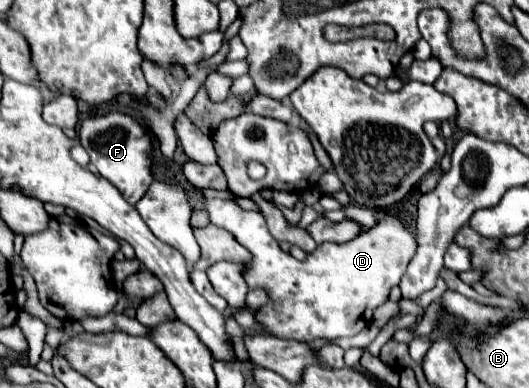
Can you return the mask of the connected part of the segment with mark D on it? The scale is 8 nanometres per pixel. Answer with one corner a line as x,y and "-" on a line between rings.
208,199
204,209
210,213
210,223
230,231
252,253
246,271
248,285
252,289
264,287
270,293
270,301
260,307
256,319
270,335
280,339
354,337
372,321
374,309
386,301
390,289
400,283
406,265
418,249
412,221
384,215
372,229
362,231
352,241
340,245
322,243
306,261
296,261
278,247
260,211
242,211
238,203
224,199

